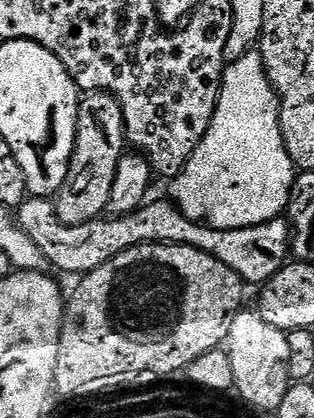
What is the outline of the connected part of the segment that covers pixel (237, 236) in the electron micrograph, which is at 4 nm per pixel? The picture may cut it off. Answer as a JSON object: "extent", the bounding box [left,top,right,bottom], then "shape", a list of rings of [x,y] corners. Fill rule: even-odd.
{"extent":[18,197,292,284],"shape":[[[29,197],[18,208],[18,223],[28,233],[45,254],[47,261],[60,270],[66,270],[75,276],[94,272],[102,264],[113,262],[122,252],[135,246],[164,242],[168,246],[193,246],[226,264],[245,284],[260,282],[266,284],[276,273],[288,265],[292,253],[292,228],[287,217],[281,216],[254,224],[246,228],[226,228],[219,230],[195,222],[180,211],[175,201],[149,201],[132,214],[119,216],[101,216],[92,222],[67,226],[60,221],[55,205],[47,198]]]}

